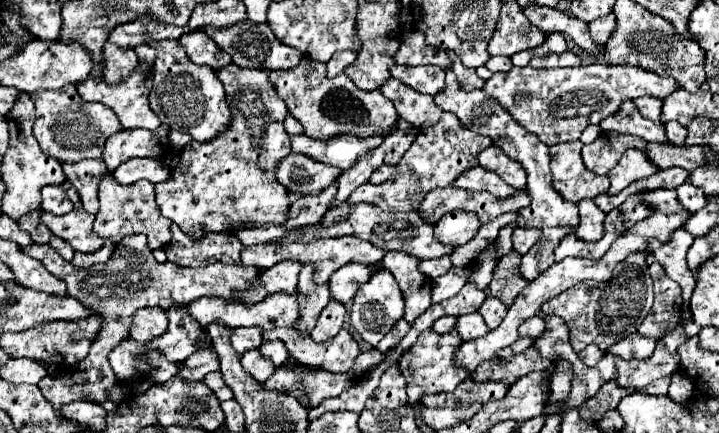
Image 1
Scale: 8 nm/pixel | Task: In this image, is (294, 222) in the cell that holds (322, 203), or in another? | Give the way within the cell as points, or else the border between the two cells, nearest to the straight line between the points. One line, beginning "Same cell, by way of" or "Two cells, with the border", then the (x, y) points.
Same cell, by way of (307, 216)

